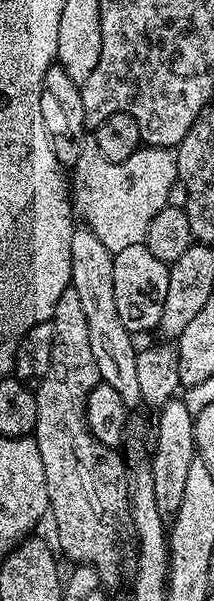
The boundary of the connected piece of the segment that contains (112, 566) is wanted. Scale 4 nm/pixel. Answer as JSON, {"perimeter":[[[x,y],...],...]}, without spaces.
{"perimeter":[[[69,286],[64,293],[59,295],[60,301],[56,301],[56,309],[52,312],[52,365],[48,365],[48,373],[45,379],[41,380],[36,387],[36,425],[34,426],[32,437],[40,449],[40,461],[44,461],[44,481],[48,485],[48,501],[50,502],[48,515],[51,520],[54,518],[54,531],[58,534],[57,550],[63,556],[66,554],[71,559],[71,564],[95,567],[100,573],[102,582],[107,585],[113,585],[118,579],[118,566],[122,563],[122,551],[118,548],[118,542],[122,539],[122,522],[127,522],[128,512],[131,510],[130,491],[127,487],[127,481],[120,481],[120,465],[126,465],[126,461],[115,448],[109,447],[108,444],[96,438],[90,432],[90,426],[86,423],[86,402],[92,393],[92,389],[100,381],[96,360],[92,355],[92,348],[89,344],[88,320],[84,317],[83,304],[76,289]]]}

